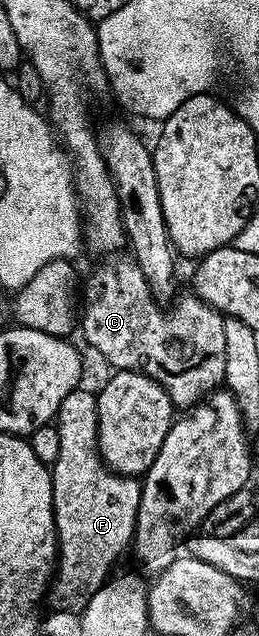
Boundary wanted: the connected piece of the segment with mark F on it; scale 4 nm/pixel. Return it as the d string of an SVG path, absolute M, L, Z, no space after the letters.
M80 388L78 390L74 390L73 392L69 392L69 396L65 396L65 400L61 400L61 408L59 409L59 413L57 415L57 425L59 428L59 435L61 436L61 449L57 452L57 460L50 467L51 472L51 483L53 484L53 508L55 509L55 541L57 543L57 561L55 564L55 572L51 580L51 585L45 595L46 601L49 603L51 601L51 606L55 610L75 610L74 612L82 611L84 606L89 604L89 600L96 592L99 591L100 588L108 581L107 578L111 574L111 569L115 566L115 561L118 560L119 557L122 556L123 553L128 553L129 547L132 545L133 539L135 537L135 525L137 524L137 512L139 511L139 501L141 500L141 492L143 491L140 479L135 476L124 476L122 474L117 474L112 472L109 467L107 467L107 463L103 461L102 456L99 455L99 425L97 424L97 404L95 403L95 394L92 391L87 391L86 388Z

